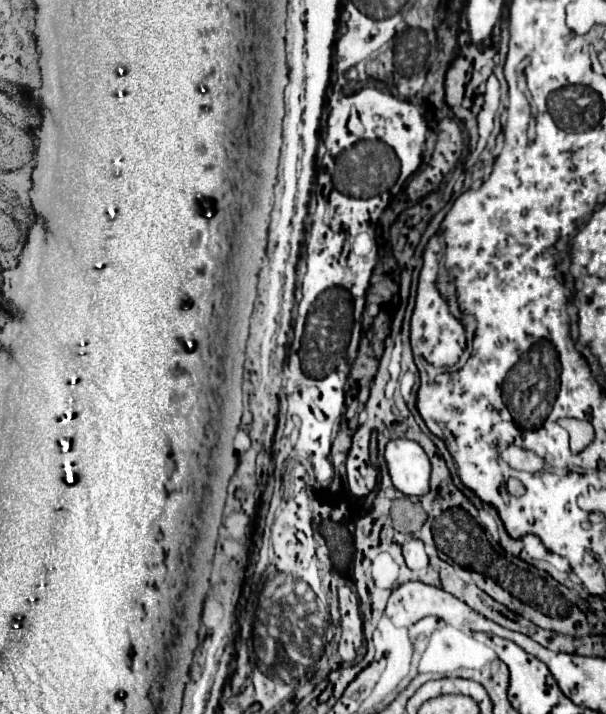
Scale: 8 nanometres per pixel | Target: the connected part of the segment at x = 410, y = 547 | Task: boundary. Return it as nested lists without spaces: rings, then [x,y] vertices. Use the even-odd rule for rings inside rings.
[[[416,538],[406,540],[402,544],[402,556],[404,556],[410,570],[422,570],[428,566],[428,556],[424,552],[424,544]]]

